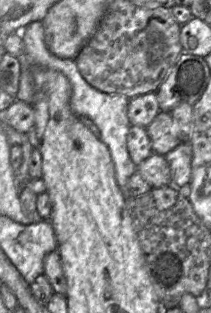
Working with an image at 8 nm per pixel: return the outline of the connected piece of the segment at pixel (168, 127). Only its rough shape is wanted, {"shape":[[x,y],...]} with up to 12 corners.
{"shape":[[169,112],[146,127],[153,153],[166,155],[183,141]]}

